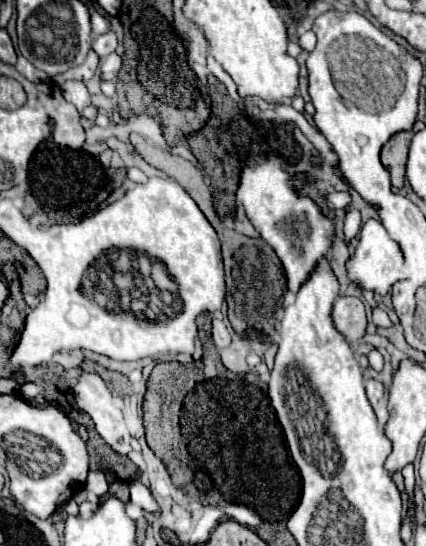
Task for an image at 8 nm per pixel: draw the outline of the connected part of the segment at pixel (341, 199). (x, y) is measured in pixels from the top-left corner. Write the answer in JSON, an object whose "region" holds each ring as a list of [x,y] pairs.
{"region":[[[333,192],[331,195],[325,195],[325,201],[327,201],[327,205],[329,205],[329,209],[345,209],[347,205],[349,205],[349,201],[351,201],[351,196],[348,192]]]}

